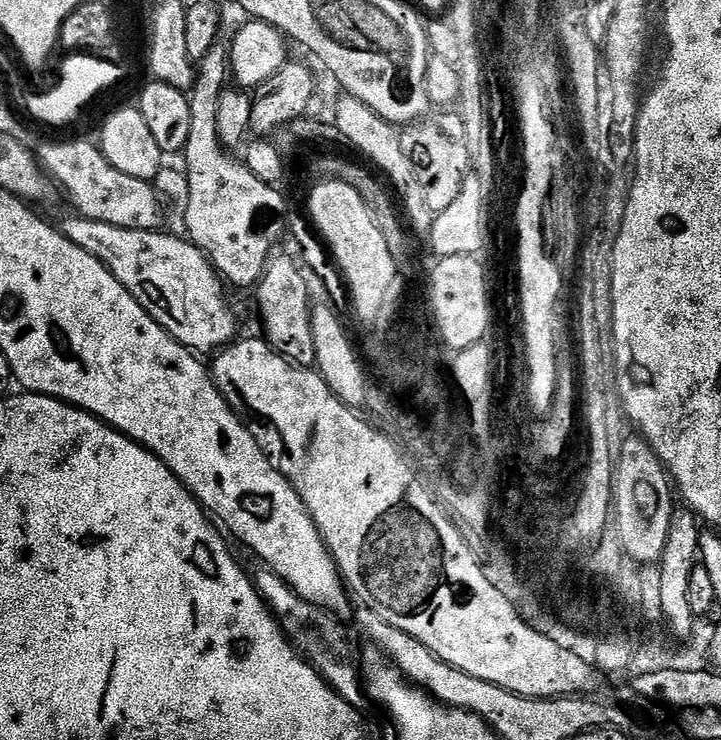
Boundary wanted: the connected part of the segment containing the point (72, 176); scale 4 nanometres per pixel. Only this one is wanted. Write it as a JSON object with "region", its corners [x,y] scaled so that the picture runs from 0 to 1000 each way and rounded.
{"region":[[[94,189],[90,195],[61,195],[53,200],[53,215],[62,232],[100,269],[110,291],[130,300],[169,305],[187,314],[208,314],[223,307],[223,266],[207,245],[172,235],[154,223],[144,207],[130,193]]]}

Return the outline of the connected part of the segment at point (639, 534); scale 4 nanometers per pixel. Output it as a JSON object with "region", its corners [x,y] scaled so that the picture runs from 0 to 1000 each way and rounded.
{"region":[[[872,588],[864,604],[863,619],[852,628],[849,646],[852,719],[860,727],[865,749],[889,765],[908,764],[921,747],[935,691],[932,665],[935,670],[928,639],[921,626],[911,619],[910,609],[886,588]]]}

